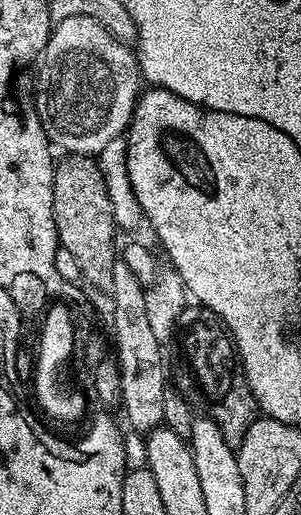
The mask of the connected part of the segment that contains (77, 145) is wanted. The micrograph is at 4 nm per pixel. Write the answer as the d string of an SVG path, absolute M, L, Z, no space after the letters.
M73 16L72 18L64 18L57 21L50 29L50 37L44 46L41 56L36 61L36 69L38 68L38 97L32 101L33 107L41 119L41 124L46 128L46 136L49 138L51 145L58 144L70 154L101 154L104 146L108 146L108 142L119 139L129 129L130 120L134 117L134 103L138 101L140 95L140 69L135 56L127 45L122 44L111 34L109 27L103 21L97 20L94 16Z

